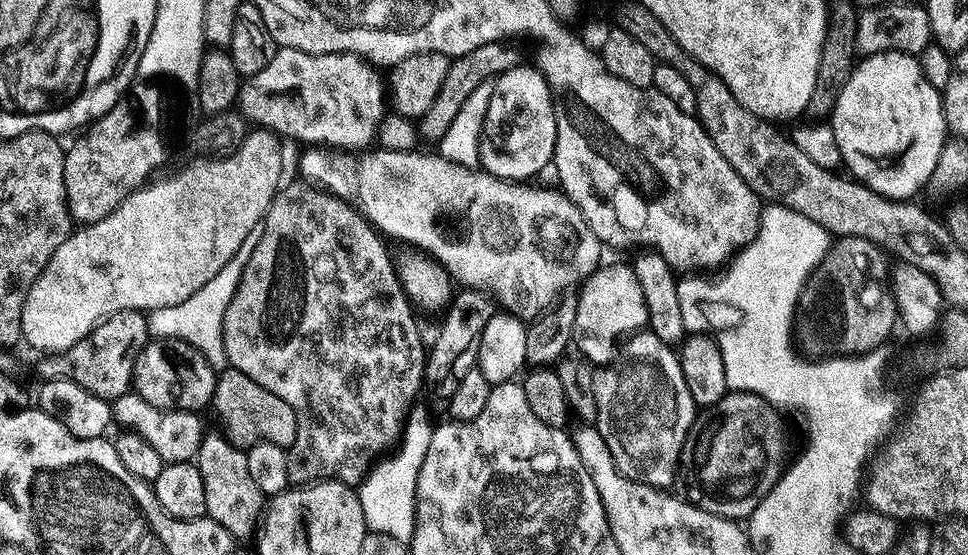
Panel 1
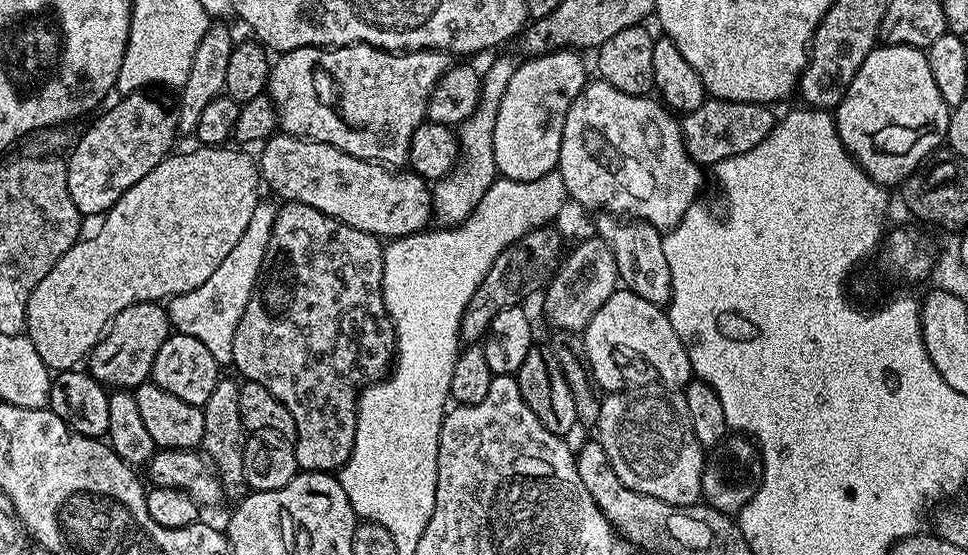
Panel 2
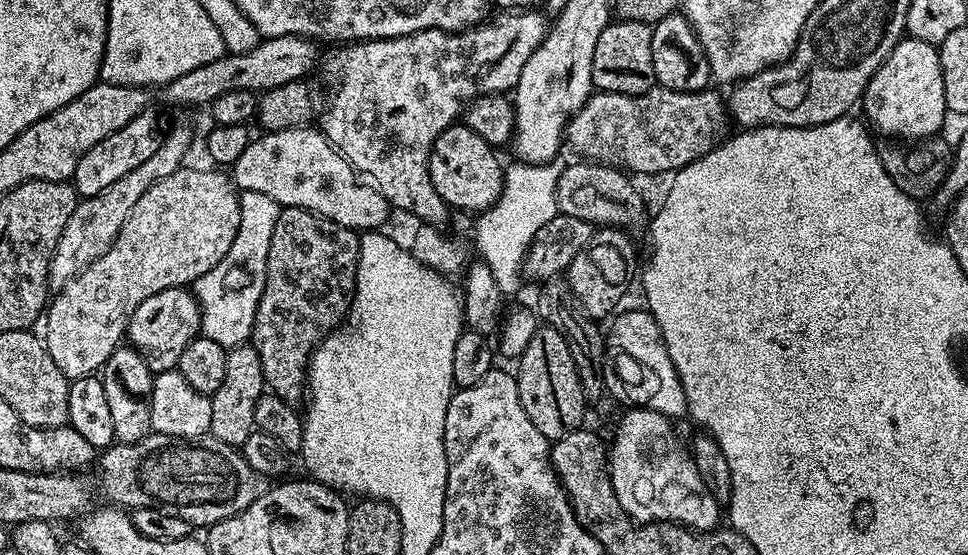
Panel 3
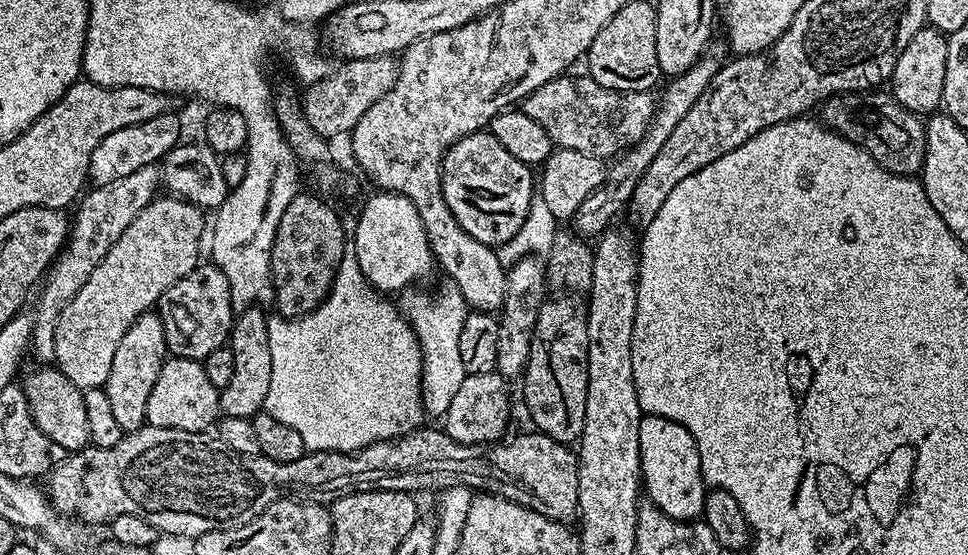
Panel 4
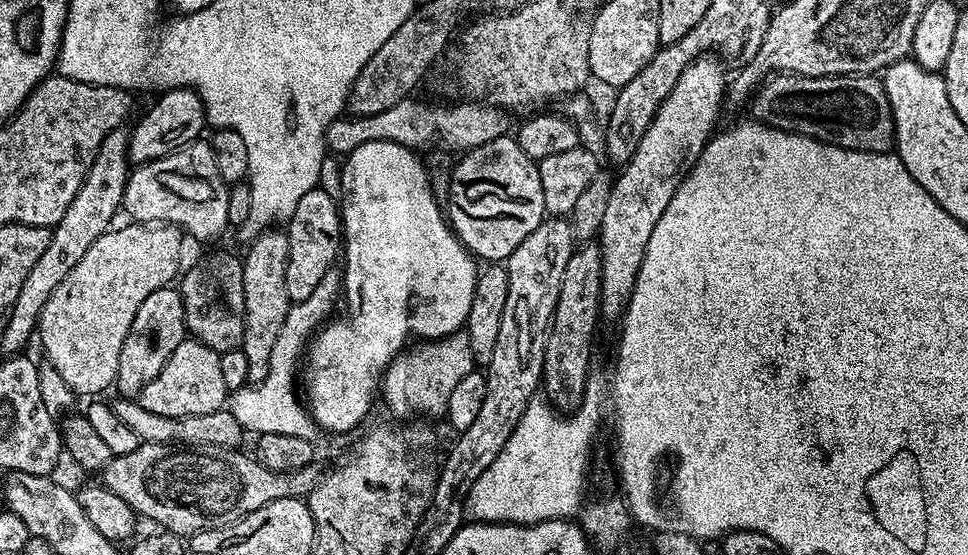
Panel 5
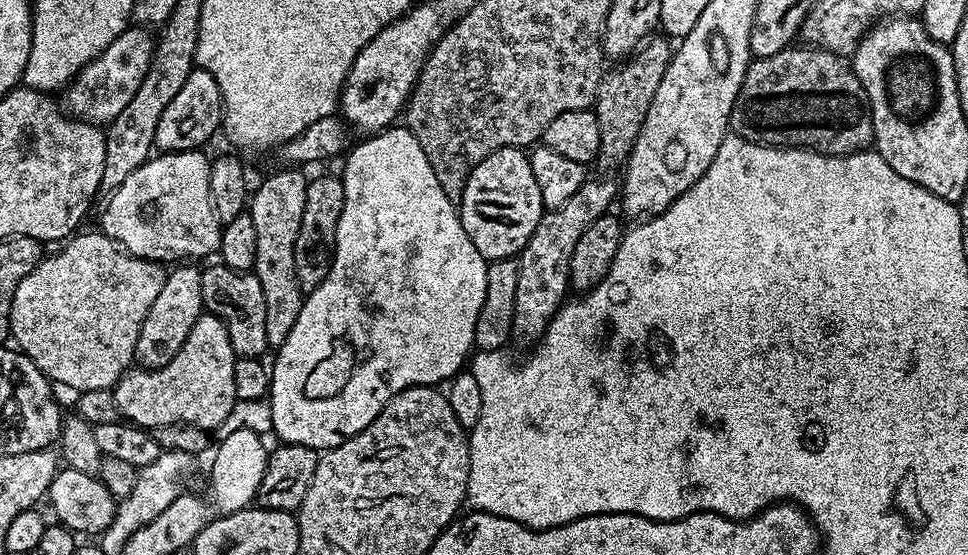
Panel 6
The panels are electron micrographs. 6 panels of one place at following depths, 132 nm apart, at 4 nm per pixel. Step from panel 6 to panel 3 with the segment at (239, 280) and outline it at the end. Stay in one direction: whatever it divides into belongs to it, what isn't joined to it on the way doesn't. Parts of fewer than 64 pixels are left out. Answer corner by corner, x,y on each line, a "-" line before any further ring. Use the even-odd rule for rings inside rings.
187,287
170,288
158,291
133,312
129,319
126,336
136,351
146,357
148,367
162,372
173,371
182,358
182,350
201,335
200,304

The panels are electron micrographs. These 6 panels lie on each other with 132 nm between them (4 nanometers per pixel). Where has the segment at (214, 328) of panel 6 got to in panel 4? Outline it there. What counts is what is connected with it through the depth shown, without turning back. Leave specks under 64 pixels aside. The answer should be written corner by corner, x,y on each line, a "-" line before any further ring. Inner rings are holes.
181,356
165,359
162,370
158,370
158,382
150,390
150,402
146,402
147,423
170,430
208,432
220,415
220,389
210,382
203,363

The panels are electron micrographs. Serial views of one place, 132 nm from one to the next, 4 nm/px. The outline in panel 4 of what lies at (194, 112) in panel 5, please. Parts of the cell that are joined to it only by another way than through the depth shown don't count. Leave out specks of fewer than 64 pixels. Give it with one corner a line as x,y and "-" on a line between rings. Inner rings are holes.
169,110
158,114
158,118
150,118
147,122
138,122
130,126
122,126
122,130
114,130
114,134
106,134
98,146
94,146
94,154
90,154
88,180
93,185
100,185
125,178
128,174
151,164
159,165
176,145
181,143
180,120
175,111

